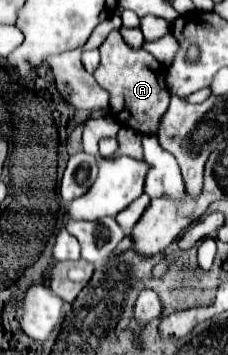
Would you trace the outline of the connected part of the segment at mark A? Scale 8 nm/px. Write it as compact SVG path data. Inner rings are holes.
M113 30L107 36L99 52L101 64L95 70L95 80L101 88L109 92L109 108L113 118L121 122L121 125L129 126L141 134L157 134L159 122L170 104L170 93L165 81L166 66L161 68L161 64L143 48L129 48L119 30ZM125 111L129 115L119 115Z

